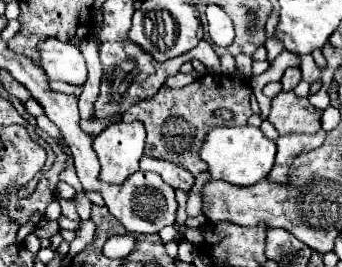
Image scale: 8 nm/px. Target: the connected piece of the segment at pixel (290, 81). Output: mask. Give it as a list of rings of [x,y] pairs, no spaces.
[[[288,67],[280,82],[282,87],[284,87],[284,91],[292,91],[292,89],[294,89],[294,87],[300,83],[300,79],[302,79],[300,69],[298,69],[298,67]]]

